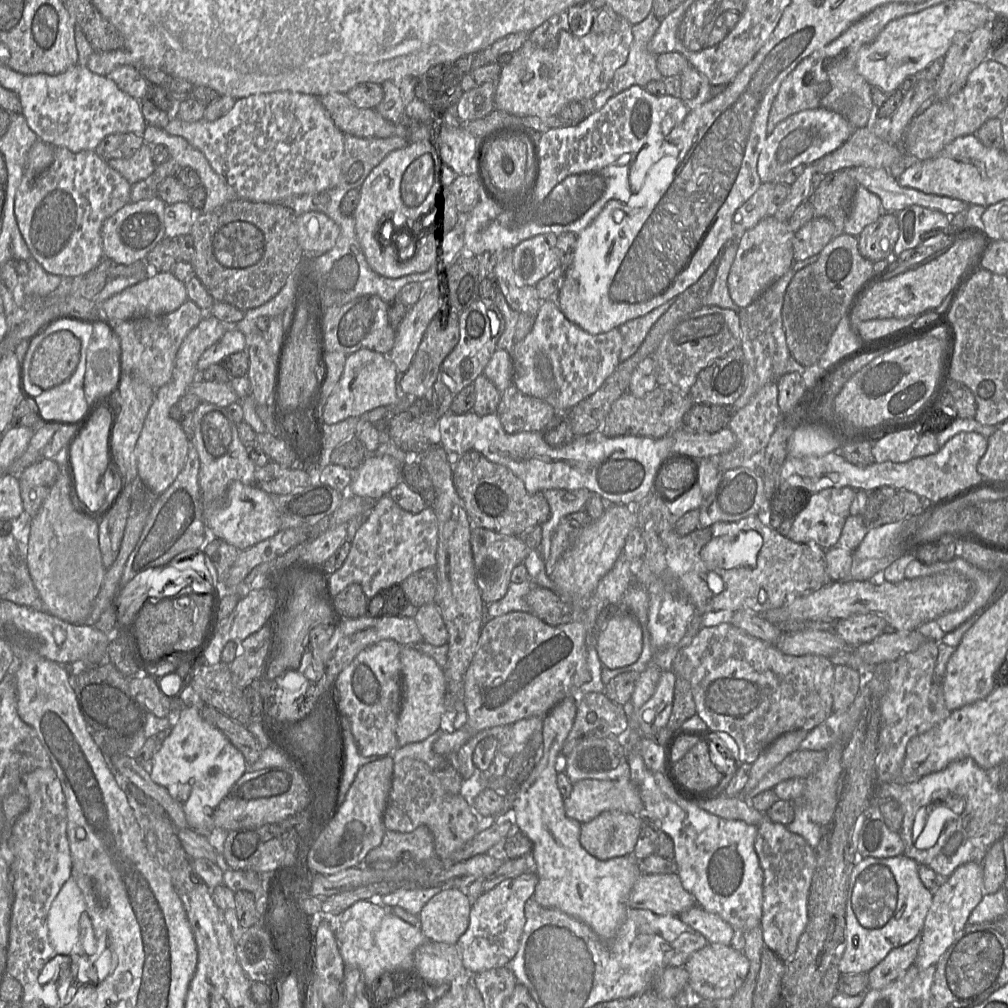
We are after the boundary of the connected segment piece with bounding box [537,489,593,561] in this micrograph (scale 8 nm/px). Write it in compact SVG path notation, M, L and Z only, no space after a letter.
M553 489L543 491L542 494L550 505L551 516L541 525L542 541L537 551L542 559L547 561L549 559L553 534L561 521L568 515L585 511L587 501L593 493L586 489L573 491Z

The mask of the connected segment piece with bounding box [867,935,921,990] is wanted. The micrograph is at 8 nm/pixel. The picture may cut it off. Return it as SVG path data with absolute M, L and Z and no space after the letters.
M920 935L911 942L893 949L881 962L868 973L868 990L882 989L898 980L915 963Z

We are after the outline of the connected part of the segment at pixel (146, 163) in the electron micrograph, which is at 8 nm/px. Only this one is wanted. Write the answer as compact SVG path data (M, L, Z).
M144 143L130 158L112 159L108 165L120 173L131 185L149 179L155 170L152 146Z

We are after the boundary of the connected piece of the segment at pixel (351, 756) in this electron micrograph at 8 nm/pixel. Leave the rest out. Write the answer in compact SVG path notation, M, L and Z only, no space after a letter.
M341 718L341 735L343 740L343 764L337 789L337 804L343 802L358 770L363 765L382 758L379 756L364 757L360 754L349 724L344 718Z

